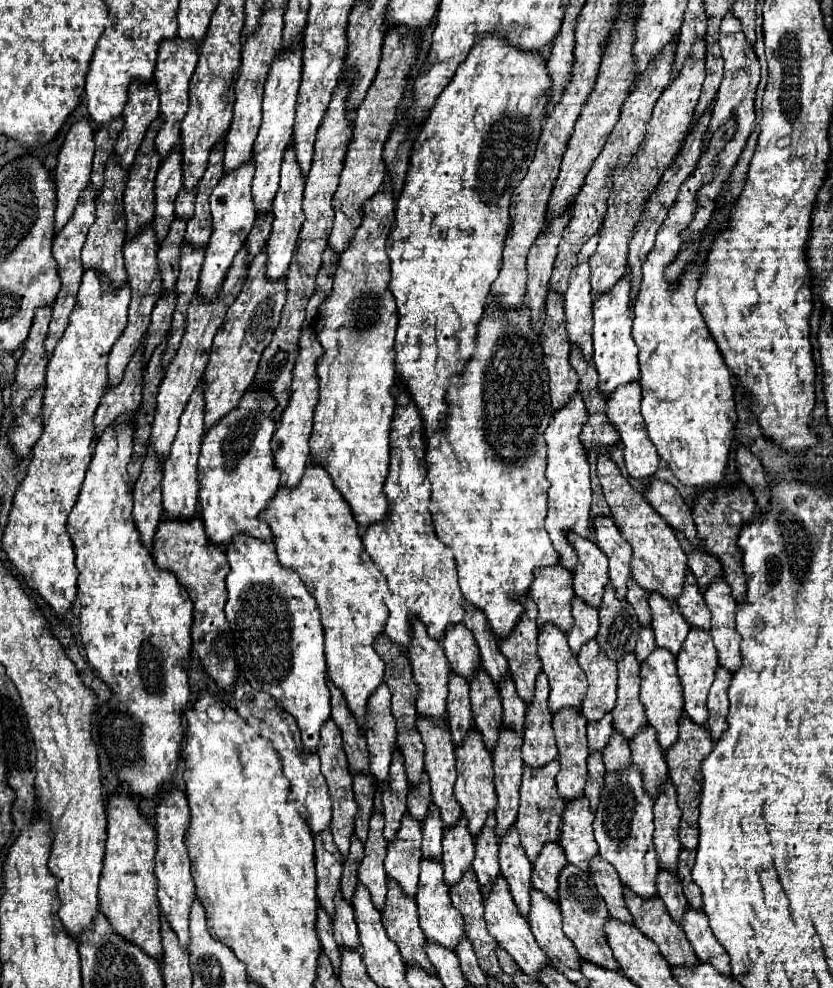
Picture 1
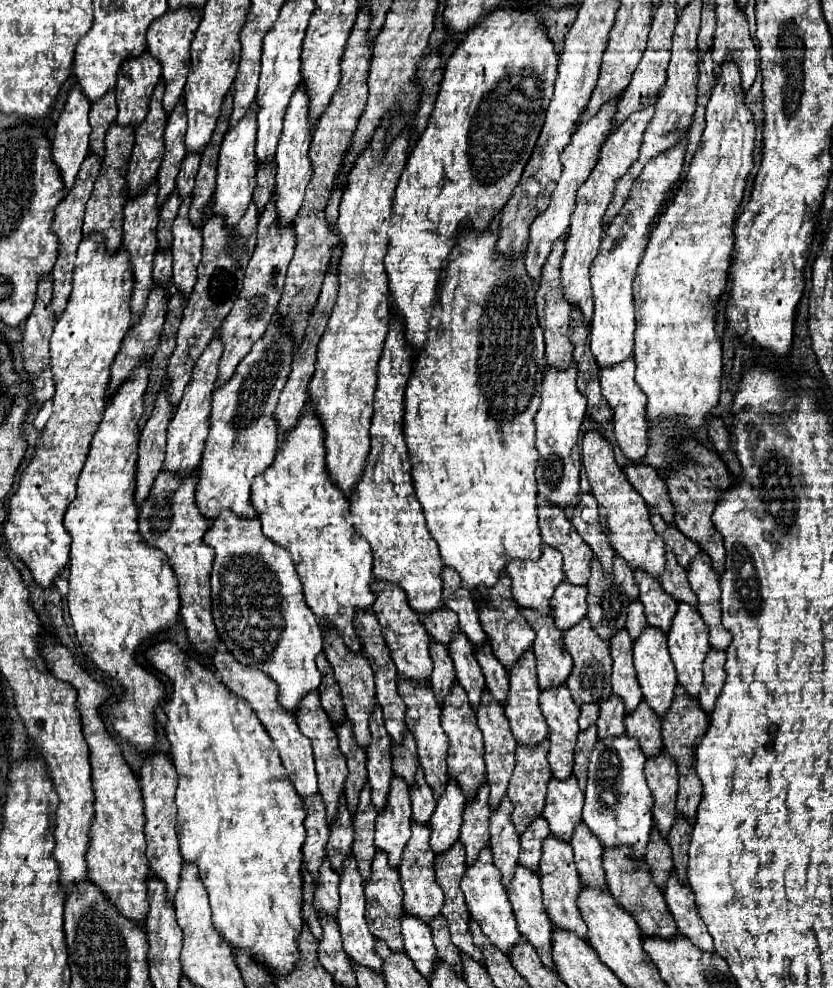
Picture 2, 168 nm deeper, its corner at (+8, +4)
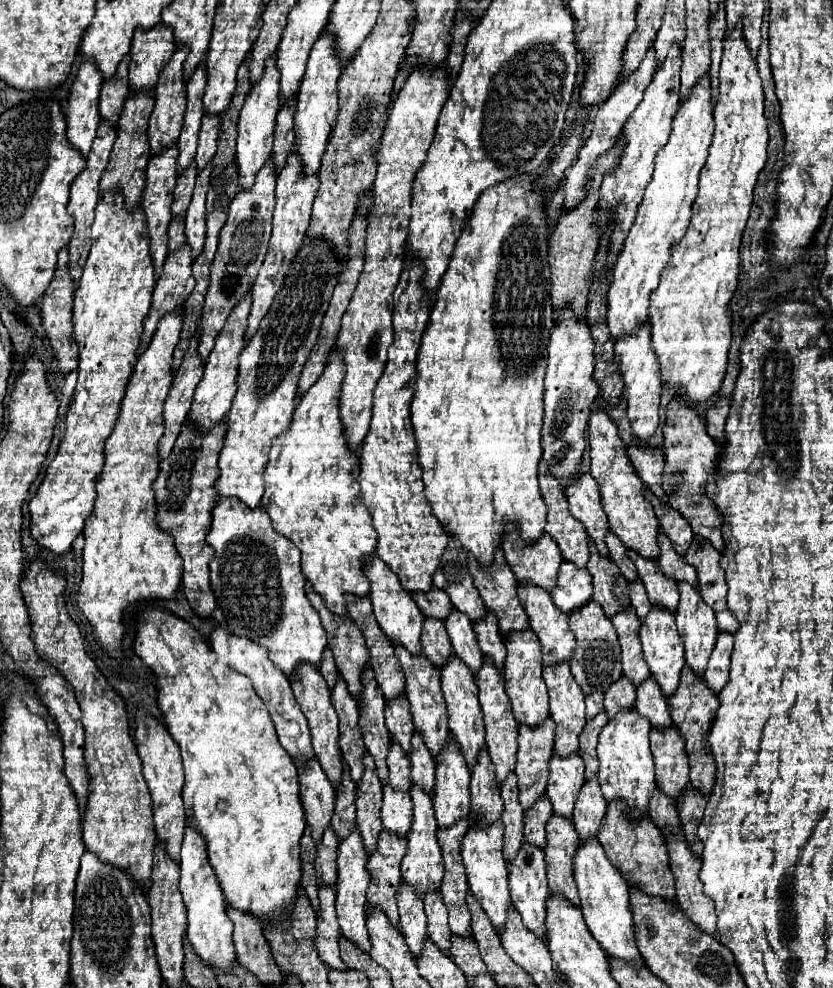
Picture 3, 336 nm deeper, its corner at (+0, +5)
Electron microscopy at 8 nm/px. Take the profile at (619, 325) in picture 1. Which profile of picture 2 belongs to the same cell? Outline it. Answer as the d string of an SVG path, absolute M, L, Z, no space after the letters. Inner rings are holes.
M683 138L675 148L653 158L643 168L639 182L635 184L635 188L631 188L631 200L627 200L621 214L613 220L613 224L605 232L601 242L601 252L589 270L591 288L593 288L593 304L595 304L595 314L591 320L591 352L599 368L609 368L611 364L619 364L633 356L635 316L633 316L631 282L647 246L649 222L661 210L663 202L669 198L667 190L679 180L685 144L687 144L687 138Z

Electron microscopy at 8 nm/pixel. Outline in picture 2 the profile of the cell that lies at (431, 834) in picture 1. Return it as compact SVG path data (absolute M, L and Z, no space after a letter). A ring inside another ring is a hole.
M419 766L419 770L417 770L415 784L411 786L409 792L411 792L411 804L413 804L413 822L415 822L415 824L421 824L421 826L427 826L431 814L435 812L437 800L435 800L433 790L429 788L429 784L427 784L425 778L423 778L421 766Z

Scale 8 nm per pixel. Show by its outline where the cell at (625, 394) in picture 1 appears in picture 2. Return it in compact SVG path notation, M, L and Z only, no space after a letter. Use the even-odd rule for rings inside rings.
M633 358L615 364L611 368L601 370L601 394L607 400L607 404L613 408L613 426L615 426L615 438L623 452L623 456L631 462L641 462L647 452L647 422L645 422L645 402L641 388L633 380L635 376L635 362Z

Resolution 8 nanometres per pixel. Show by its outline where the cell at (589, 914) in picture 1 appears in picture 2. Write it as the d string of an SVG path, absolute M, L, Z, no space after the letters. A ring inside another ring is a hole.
M547 838L543 842L543 858L539 862L539 876L541 876L543 904L545 904L545 910L553 922L553 926L559 930L573 932L579 938L587 940L587 924L585 924L585 920L581 920L581 912L577 908L577 896L583 886L581 886L581 880L577 876L575 864L573 864L571 844L555 840L555 838Z

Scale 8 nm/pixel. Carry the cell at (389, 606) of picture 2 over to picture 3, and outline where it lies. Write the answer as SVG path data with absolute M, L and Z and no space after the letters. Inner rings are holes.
M375 553L369 555L369 557L365 557L363 567L365 567L367 579L371 581L369 599L371 599L373 613L375 613L375 619L377 619L379 627L385 631L385 635L391 641L399 641L407 651L421 653L421 641L419 641L419 637L421 637L421 629L423 629L423 613L419 611L419 607L411 599L411 593L401 587L397 575Z

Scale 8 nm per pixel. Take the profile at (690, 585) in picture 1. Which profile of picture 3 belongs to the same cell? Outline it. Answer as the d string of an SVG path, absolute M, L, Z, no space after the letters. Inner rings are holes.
M659 531L657 535L657 543L659 543L659 557L657 557L657 563L661 567L661 571L675 579L675 581L685 581L693 587L697 587L697 571L695 567L691 567L681 555L677 555L677 551L673 549L671 541L667 539L667 535L663 531Z

